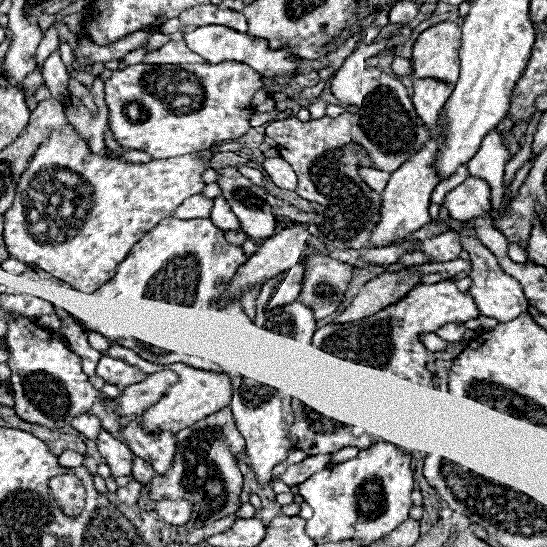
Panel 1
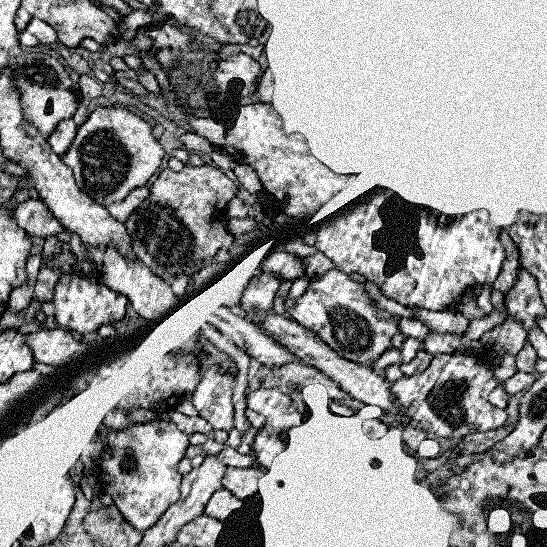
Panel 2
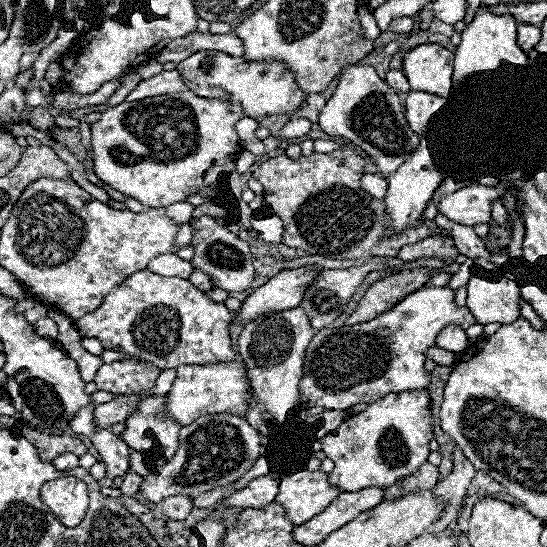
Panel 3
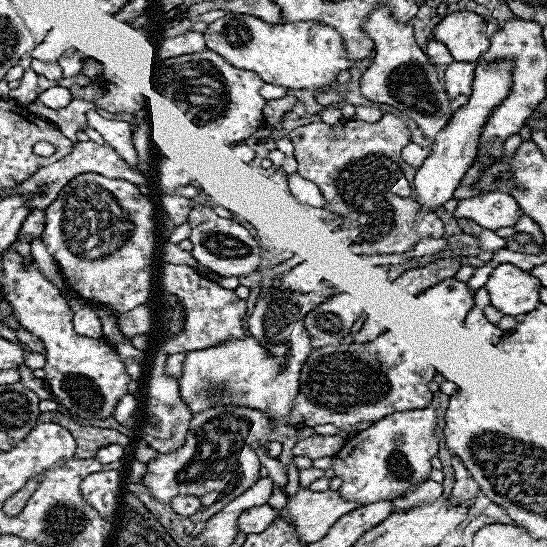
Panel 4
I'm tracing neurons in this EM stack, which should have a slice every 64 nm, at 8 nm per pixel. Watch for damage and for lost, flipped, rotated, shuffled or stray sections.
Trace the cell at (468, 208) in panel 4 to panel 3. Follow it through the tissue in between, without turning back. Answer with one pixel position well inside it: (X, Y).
(470, 206)

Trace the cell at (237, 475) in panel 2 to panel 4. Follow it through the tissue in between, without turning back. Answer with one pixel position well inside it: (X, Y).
(254, 520)

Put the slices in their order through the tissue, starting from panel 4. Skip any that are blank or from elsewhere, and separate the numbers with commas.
4, 3, 1, 2

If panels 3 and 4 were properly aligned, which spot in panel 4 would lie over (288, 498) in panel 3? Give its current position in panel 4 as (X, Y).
(290, 519)

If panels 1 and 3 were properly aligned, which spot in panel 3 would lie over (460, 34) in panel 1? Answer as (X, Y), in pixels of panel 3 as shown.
(450, 57)

